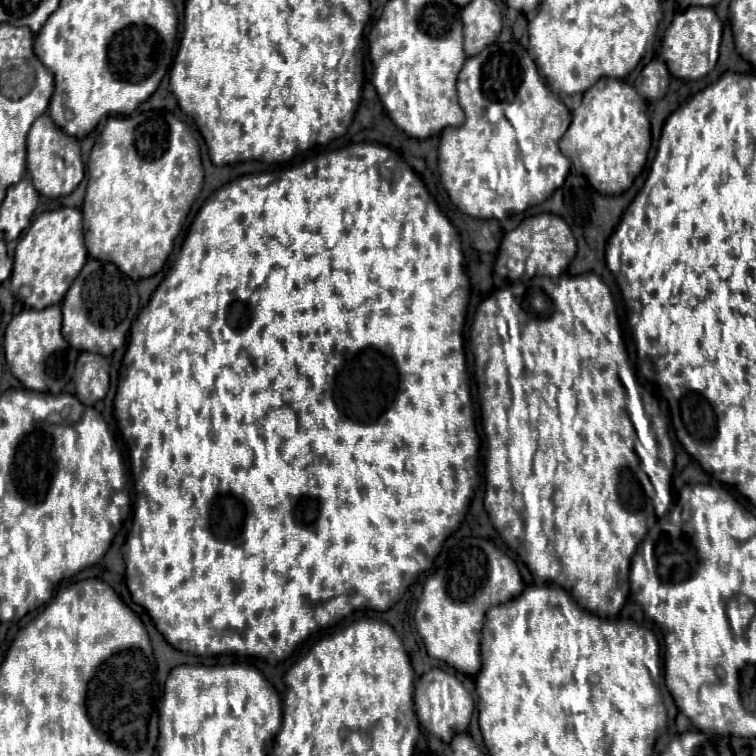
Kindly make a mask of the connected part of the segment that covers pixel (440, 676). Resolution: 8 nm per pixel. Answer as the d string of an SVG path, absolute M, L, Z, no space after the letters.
M433 668L425 672L415 684L413 700L415 700L415 712L419 718L419 724L427 728L433 736L441 738L443 742L451 742L455 734L467 732L469 720L473 714L473 698L469 696L469 692L463 688L463 684L455 674L449 674L441 668Z

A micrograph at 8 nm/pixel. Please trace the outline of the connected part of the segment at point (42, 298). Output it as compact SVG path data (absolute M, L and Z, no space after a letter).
M59 208L39 214L17 242L13 259L11 292L19 302L37 310L61 304L87 260L79 208Z

